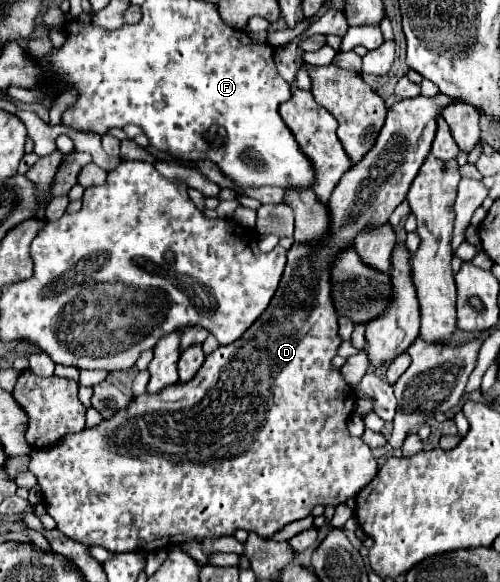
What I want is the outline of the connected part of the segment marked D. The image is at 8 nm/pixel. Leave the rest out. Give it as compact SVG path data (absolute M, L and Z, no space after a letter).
M438 94L434 98L418 96L410 100L400 100L388 110L386 122L376 138L376 144L358 164L354 164L342 176L342 182L338 182L338 186L334 188L334 194L328 200L328 212L330 212L328 234L316 242L306 242L306 244L294 242L290 246L286 270L282 274L280 286L268 310L262 314L262 318L258 318L258 322L254 322L254 326L250 326L250 330L246 330L242 338L238 338L238 342L232 342L230 346L218 346L212 354L208 354L206 362L202 364L202 368L196 372L192 380L184 384L182 382L170 384L166 390L160 390L158 394L140 394L134 398L134 402L130 402L130 406L126 406L126 410L120 410L118 414L114 414L114 418L102 420L98 426L84 428L76 434L66 434L60 442L56 442L50 448L30 452L28 470L36 474L38 486L46 502L46 512L56 520L58 530L62 534L86 546L102 546L110 552L150 552L150 550L160 550L166 546L182 544L186 540L234 536L236 530L256 532L260 538L270 538L272 534L282 530L286 524L306 518L316 504L322 504L322 506L344 504L348 498L356 496L358 490L370 484L370 480L378 472L378 462L374 460L370 446L362 438L350 436L346 428L348 416L354 412L354 406L356 406L356 392L344 382L340 370L332 366L332 358L338 354L338 346L342 344L342 340L338 336L338 316L334 314L334 304L330 300L330 270L338 254L350 248L362 230L378 228L386 224L394 208L406 198L414 176L418 174L420 166L424 164L424 158L430 152L430 142L434 140L434 134L436 134L436 118L448 102L452 100L444 94Z

